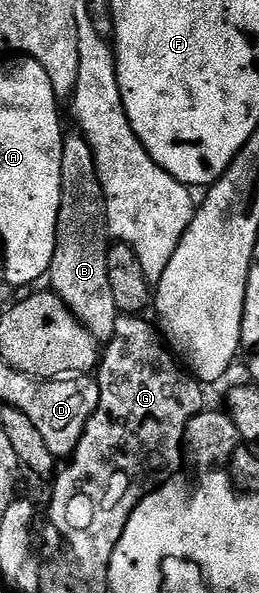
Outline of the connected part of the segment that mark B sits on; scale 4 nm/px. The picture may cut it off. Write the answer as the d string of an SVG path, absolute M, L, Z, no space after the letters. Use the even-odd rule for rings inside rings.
M66 133L55 256L51 256L47 283L48 289L57 294L63 304L67 304L69 311L101 344L111 340L115 320L119 317L115 296L111 292L111 280L107 276L110 245L111 235L105 220L105 193L99 180L95 156L82 134Z

